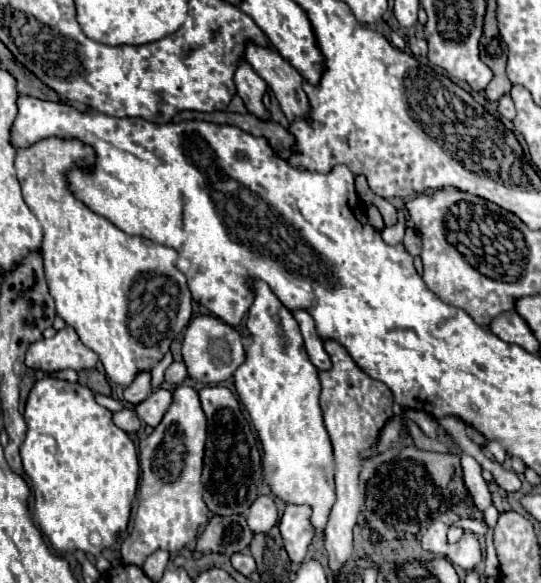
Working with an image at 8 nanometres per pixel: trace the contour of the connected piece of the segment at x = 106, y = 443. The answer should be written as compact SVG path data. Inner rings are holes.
M50 376L34 384L26 402L24 420L28 424L28 432L20 446L20 456L34 492L34 522L46 534L56 554L72 554L82 550L102 560L102 550L110 548L118 540L120 532L126 530L132 500L136 496L138 452L132 440L112 422L112 412L94 402L90 388ZM94 532L100 536L98 546L90 542Z

